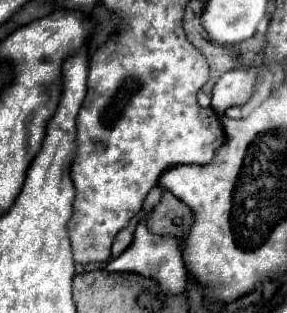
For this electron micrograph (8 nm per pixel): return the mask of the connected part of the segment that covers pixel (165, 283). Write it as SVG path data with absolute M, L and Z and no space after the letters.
M138 224L132 244L116 259L110 261L103 270L107 272L130 272L156 278L164 294L180 294L186 288L186 266L182 260L182 246L176 236L156 236L144 224Z

